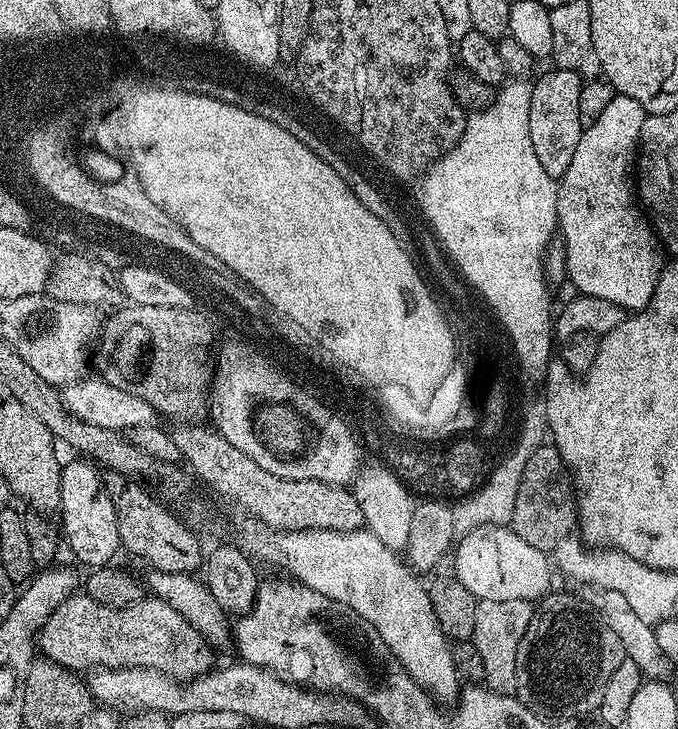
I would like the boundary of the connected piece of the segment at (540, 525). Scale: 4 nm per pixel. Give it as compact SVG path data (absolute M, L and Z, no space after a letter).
M553 444L540 445L528 458L522 472L510 527L533 548L553 553L559 540L573 531L576 512L571 505L574 503L575 487L560 452Z

